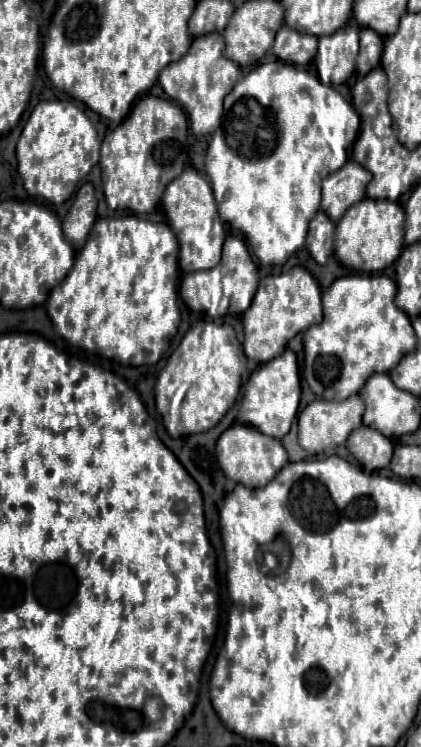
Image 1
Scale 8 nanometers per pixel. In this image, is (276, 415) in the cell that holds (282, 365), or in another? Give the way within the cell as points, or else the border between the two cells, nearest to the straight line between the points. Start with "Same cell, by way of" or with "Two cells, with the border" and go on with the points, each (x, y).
Same cell, by way of (288, 383), (279, 397)

